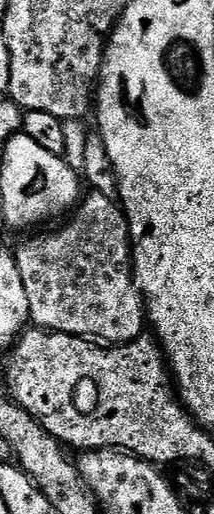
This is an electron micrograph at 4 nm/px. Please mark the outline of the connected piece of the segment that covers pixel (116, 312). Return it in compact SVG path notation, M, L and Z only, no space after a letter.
M90 191L79 200L68 220L67 225L51 233L35 232L30 235L35 237L16 249L31 322L47 333L84 337L110 347L135 341L143 336L148 322L144 302L134 286L125 213L113 198Z

